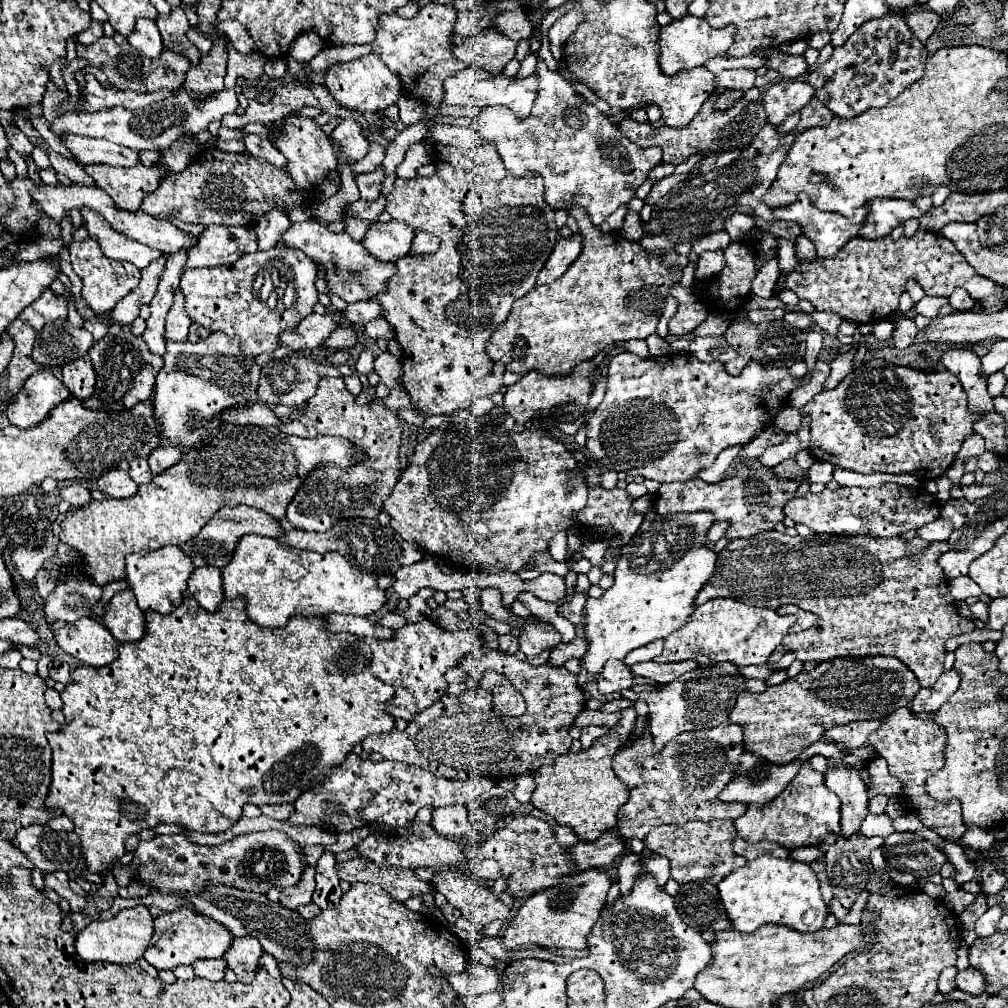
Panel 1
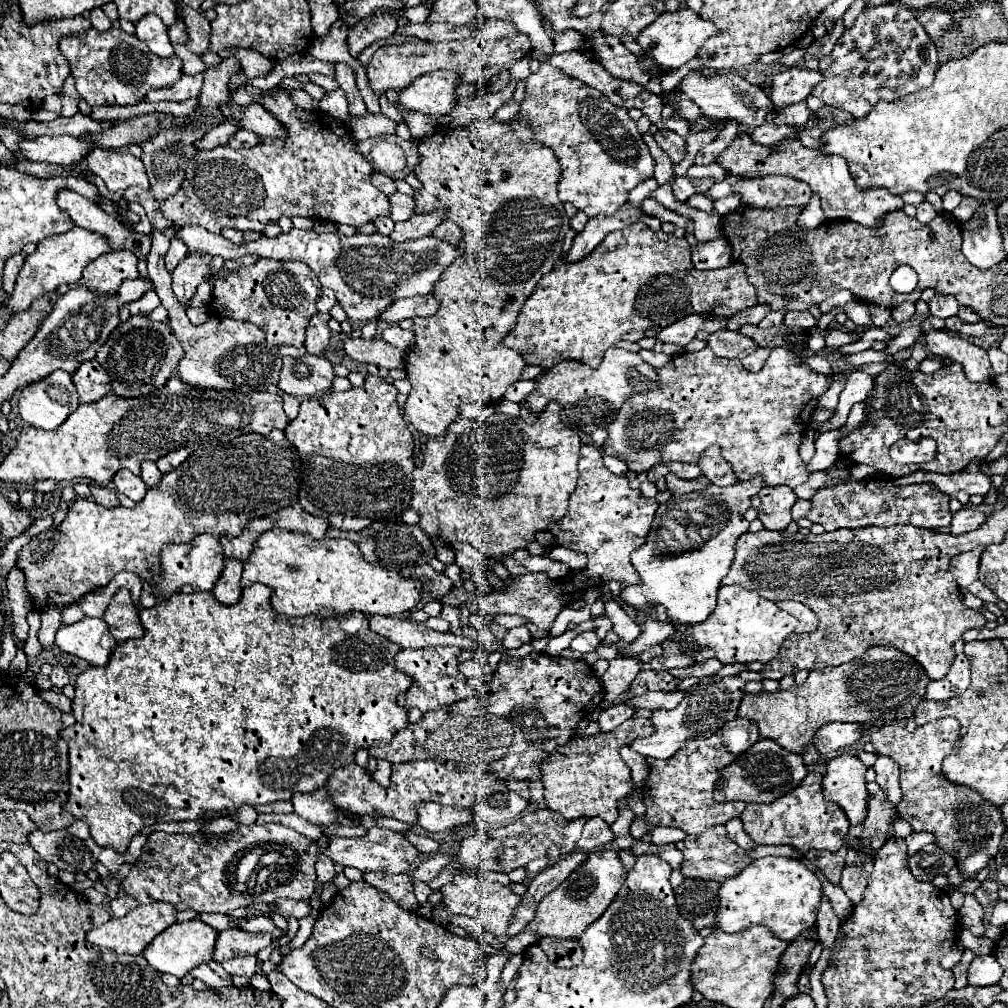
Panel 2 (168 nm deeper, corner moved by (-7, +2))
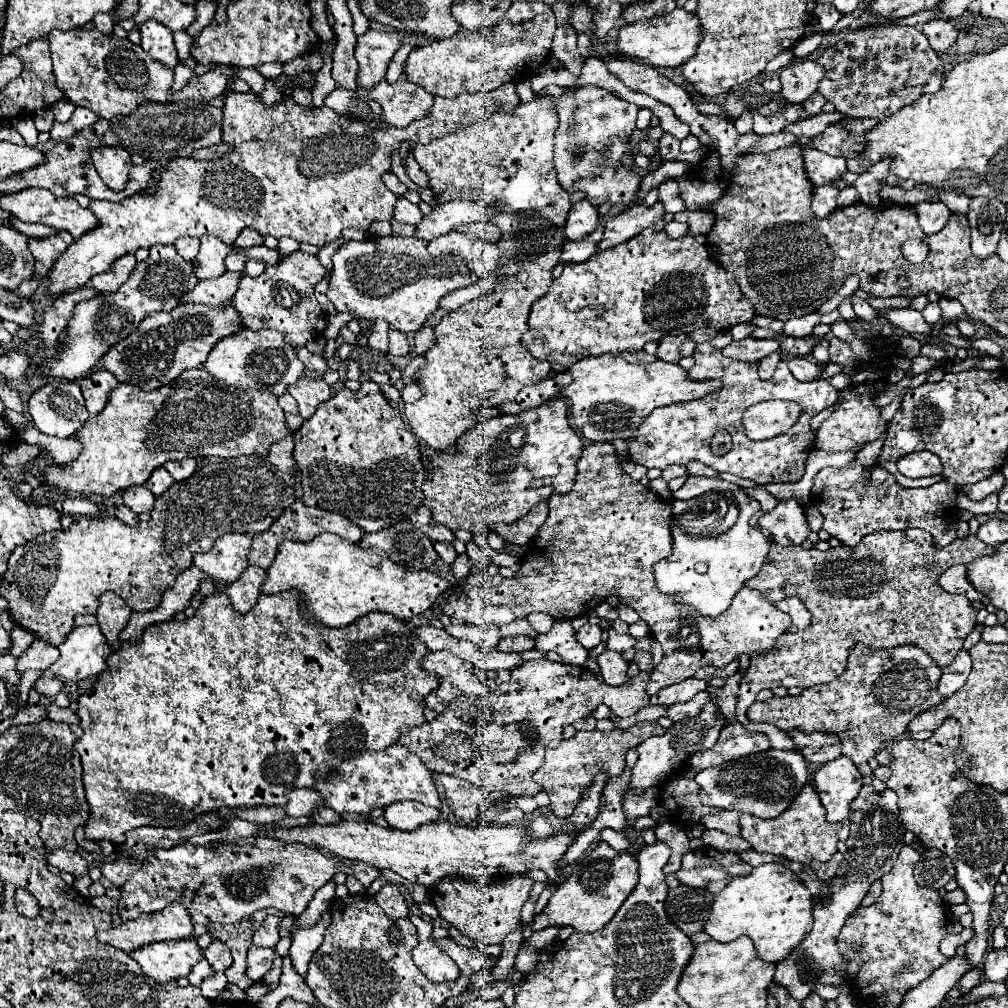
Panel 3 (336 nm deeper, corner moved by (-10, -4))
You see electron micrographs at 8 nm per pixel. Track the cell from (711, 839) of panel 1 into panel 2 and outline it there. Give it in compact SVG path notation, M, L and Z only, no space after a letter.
M714 825L714 827L708 827L704 833L692 837L688 835L684 841L678 841L674 843L682 855L684 855L684 863L680 867L682 875L684 877L694 877L694 879L708 879L708 881L718 881L718 883L724 883L726 879L730 877L736 877L746 865L752 863L752 859L748 857L748 853L738 847L734 841L728 839L726 835L726 827L724 825Z

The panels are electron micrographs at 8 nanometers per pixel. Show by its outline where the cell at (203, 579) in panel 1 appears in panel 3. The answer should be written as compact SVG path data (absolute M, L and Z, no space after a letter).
M249 565L243 571L243 575L239 575L239 579L235 583L231 583L229 589L225 589L225 593L231 597L235 611L247 613L255 607L255 603L261 595L261 585L263 585L265 575L267 575L265 569Z

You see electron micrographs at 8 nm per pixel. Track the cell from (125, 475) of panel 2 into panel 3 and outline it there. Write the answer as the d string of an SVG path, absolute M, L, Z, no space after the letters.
M143 485L143 487L129 487L123 491L123 503L135 511L135 513L149 513L153 509L155 495Z

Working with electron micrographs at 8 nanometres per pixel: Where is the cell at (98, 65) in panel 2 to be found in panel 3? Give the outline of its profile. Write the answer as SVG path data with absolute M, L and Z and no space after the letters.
M83 27L71 31L55 29L47 39L51 43L57 87L69 103L87 107L103 119L113 119L117 115L129 115L141 103L167 101L167 91L173 85L173 69L151 61L141 45Z

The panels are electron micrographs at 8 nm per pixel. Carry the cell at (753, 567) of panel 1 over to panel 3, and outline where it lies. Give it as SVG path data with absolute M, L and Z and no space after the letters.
M907 529L907 531L875 531L867 535L857 547L833 547L829 551L819 549L803 549L801 545L795 547L781 547L777 543L771 543L771 551L761 567L761 571L747 583L747 587L753 587L761 591L763 597L767 597L771 603L781 601L787 595L797 595L807 609L811 611L811 625L805 631L798 633L784 633L777 639L775 647L767 651L767 655L753 655L749 669L743 673L741 687L737 693L737 709L735 719L747 727L747 731L765 733L771 741L771 747L777 749L793 749L793 741L779 731L775 725L755 725L747 719L747 709L755 703L755 697L761 689L773 689L773 687L811 687L811 685L823 685L827 681L833 681L845 671L847 657L851 649L857 643L863 643L871 649L893 649L901 645L917 645L937 661L937 665L943 669L947 667L957 651L963 647L965 637L973 631L977 625L977 609L969 603L967 597L949 595L945 593L937 579L953 565L971 563L977 557L993 555L995 547L979 541L975 535L967 535L963 539L955 539L955 543L947 545L945 549L933 547L933 537L929 531L923 529Z

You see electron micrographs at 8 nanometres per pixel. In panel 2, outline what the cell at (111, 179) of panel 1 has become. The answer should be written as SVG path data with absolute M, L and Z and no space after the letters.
M92 149L86 157L86 167L102 177L108 191L124 191L130 185L138 185L142 189L150 189L148 175L138 157L128 151L112 151L112 149Z

